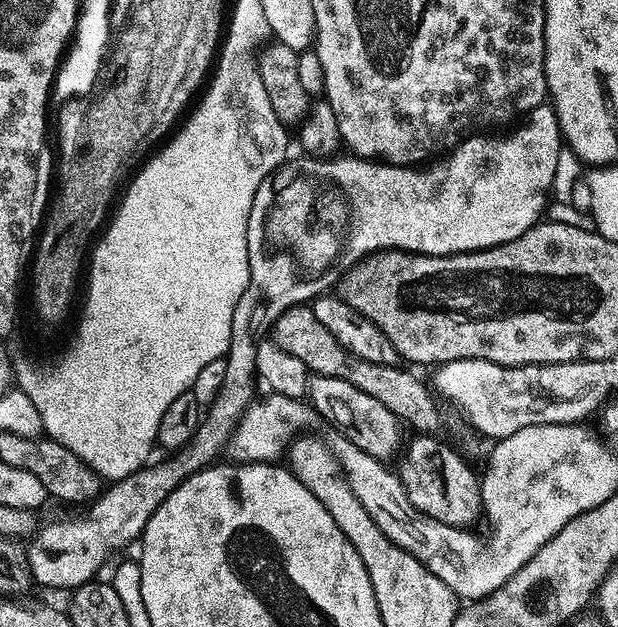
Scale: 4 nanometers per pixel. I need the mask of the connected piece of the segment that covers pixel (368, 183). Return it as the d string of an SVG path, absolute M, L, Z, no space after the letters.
M541 105L535 107L533 111L529 111L524 123L517 131L512 131L509 135L500 135L504 133L477 133L463 142L453 147L439 161L429 162L427 165L409 165L407 167L398 167L391 163L382 163L370 159L361 159L359 157L347 157L348 159L340 159L341 157L331 158L329 161L321 161L316 157L301 158L301 163L292 163L293 161L285 162L283 165L276 168L268 178L262 181L262 185L258 185L258 189L254 193L254 205L250 205L250 221L248 222L248 256L250 257L250 281L246 293L242 293L242 297L238 301L238 305L234 305L234 321L230 321L230 345L228 346L228 354L224 356L226 361L226 374L222 381L222 389L218 393L218 397L214 397L214 401L207 404L206 410L203 412L202 418L196 426L187 444L175 453L169 454L169 459L164 459L161 463L155 461L149 462L147 465L137 469L134 473L130 473L126 477L115 480L111 485L105 486L100 494L96 496L94 502L87 508L88 515L78 521L68 521L66 523L52 523L46 527L41 526L31 538L32 544L27 544L28 564L32 570L33 580L37 584L40 583L44 587L68 587L75 589L83 586L85 583L93 582L97 578L96 570L115 553L119 547L124 547L128 542L139 540L144 533L146 521L150 521L150 517L154 513L154 509L158 509L158 505L162 505L162 501L166 501L166 497L175 489L182 481L186 481L194 473L204 470L217 462L216 457L224 445L228 445L232 432L235 430L239 419L244 416L244 411L257 398L258 380L256 377L256 354L258 353L258 343L261 342L263 333L271 332L273 325L276 324L276 318L282 313L286 313L286 309L291 307L299 307L301 305L311 304L312 300L325 294L329 289L337 286L338 280L352 264L357 263L366 255L375 255L377 251L387 251L395 249L397 251L411 251L418 255L460 255L464 251L485 251L488 247L497 247L503 243L514 241L518 237L522 237L522 233L526 233L537 223L541 222L542 216L545 214L546 208L549 206L550 198L548 199L548 190L552 187L552 182L556 179L556 170L560 167L560 147L562 151L562 136L560 126L558 125L558 117L555 109L550 105Z

